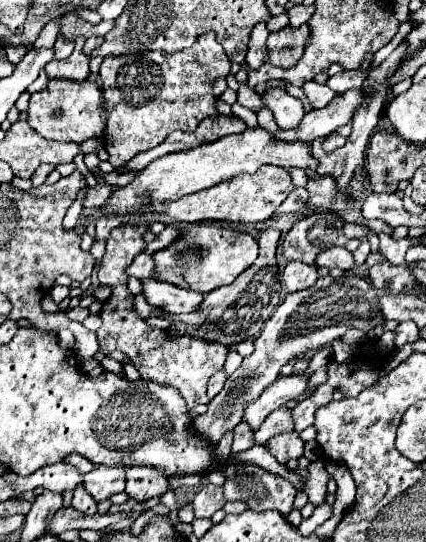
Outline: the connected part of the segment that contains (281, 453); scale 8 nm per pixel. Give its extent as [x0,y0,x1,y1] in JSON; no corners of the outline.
[267,432,303,464]

